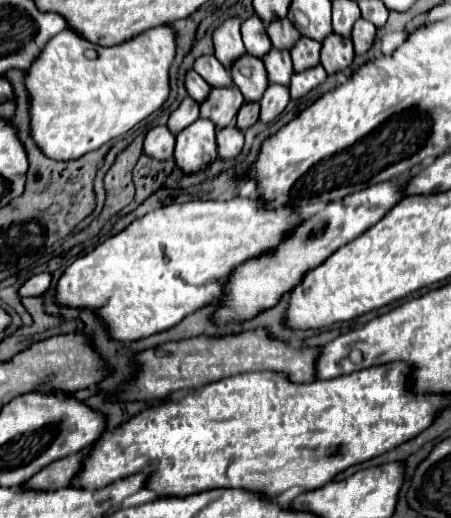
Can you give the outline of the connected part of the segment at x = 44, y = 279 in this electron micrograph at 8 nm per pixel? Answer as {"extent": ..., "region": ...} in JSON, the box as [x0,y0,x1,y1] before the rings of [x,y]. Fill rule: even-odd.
{"extent":[18,273,52,297],"region":[[[40,273],[40,275],[32,275],[28,281],[24,281],[22,283],[22,287],[18,289],[18,295],[20,297],[38,297],[38,295],[42,295],[48,287],[50,287],[50,281],[52,281],[52,277],[50,277],[50,273]]]}

